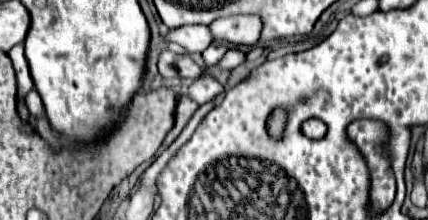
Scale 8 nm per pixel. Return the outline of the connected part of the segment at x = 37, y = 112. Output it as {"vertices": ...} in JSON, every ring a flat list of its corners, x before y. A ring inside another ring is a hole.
{"vertices":[[30,90,28,92,28,98,26,98,26,106,30,110,30,114,34,118,40,118,42,116,42,100,40,100,40,94,36,90]]}

